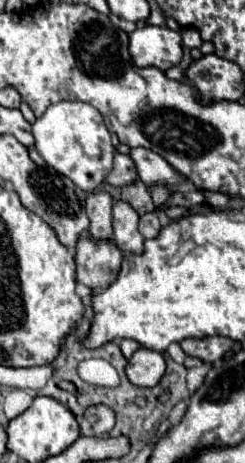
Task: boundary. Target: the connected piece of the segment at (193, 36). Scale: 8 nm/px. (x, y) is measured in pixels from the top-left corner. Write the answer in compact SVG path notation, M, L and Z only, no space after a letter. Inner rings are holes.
M184 27L184 29L182 29L182 41L184 41L184 45L186 45L188 49L202 45L200 33L198 33L196 29L192 29L192 27Z

